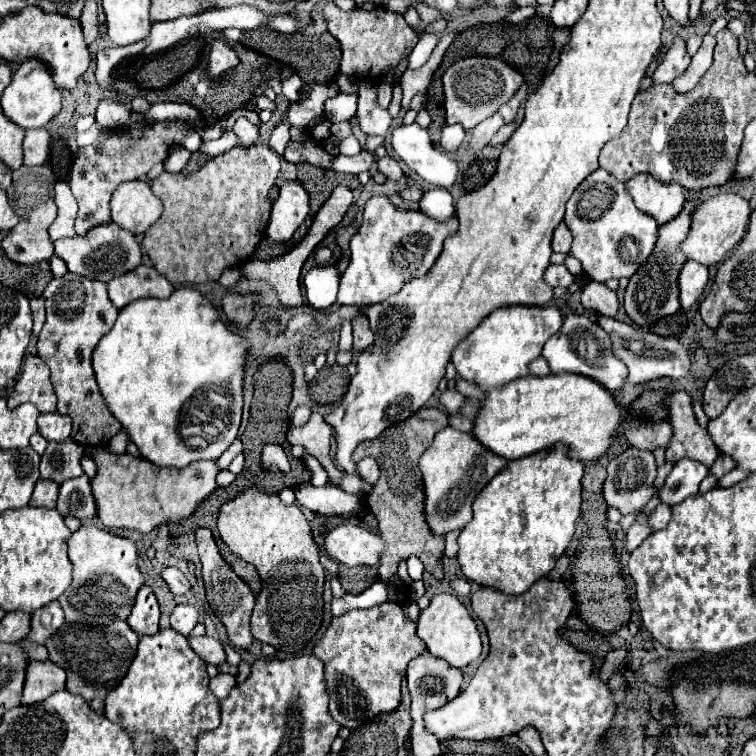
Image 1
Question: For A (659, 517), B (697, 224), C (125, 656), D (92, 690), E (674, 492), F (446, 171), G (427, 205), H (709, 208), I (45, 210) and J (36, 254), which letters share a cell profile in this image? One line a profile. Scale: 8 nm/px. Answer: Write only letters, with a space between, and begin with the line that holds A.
A
B H
C D
E
F
G
I J

